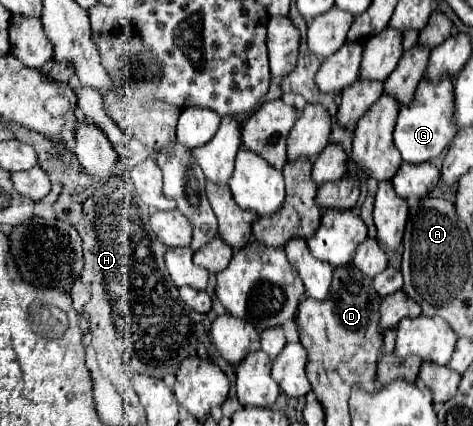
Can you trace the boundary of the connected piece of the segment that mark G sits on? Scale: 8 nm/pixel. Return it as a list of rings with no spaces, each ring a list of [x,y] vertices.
[[[422,78],[418,90],[414,92],[412,102],[400,106],[398,122],[394,128],[394,142],[404,162],[420,164],[434,160],[456,136],[456,126],[452,126],[452,110],[454,110],[452,86],[454,78],[440,78],[440,82],[428,82],[428,78]]]

